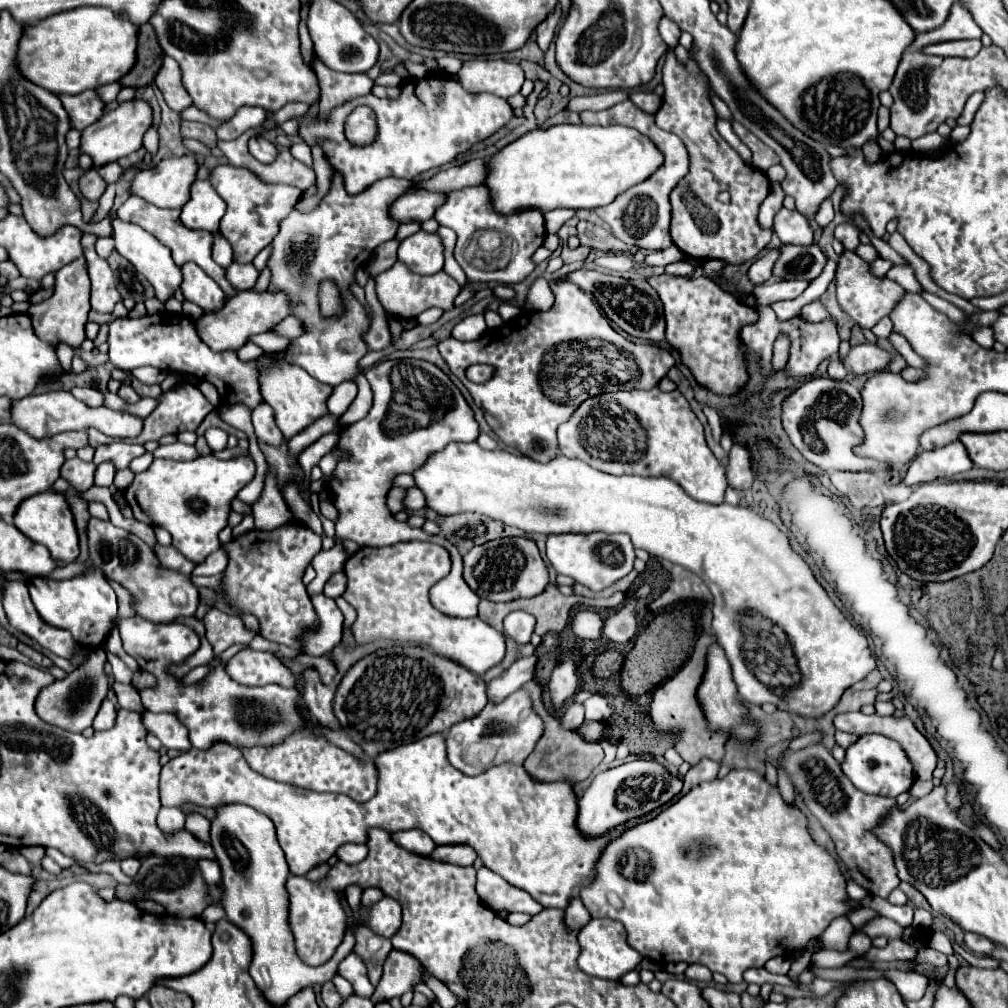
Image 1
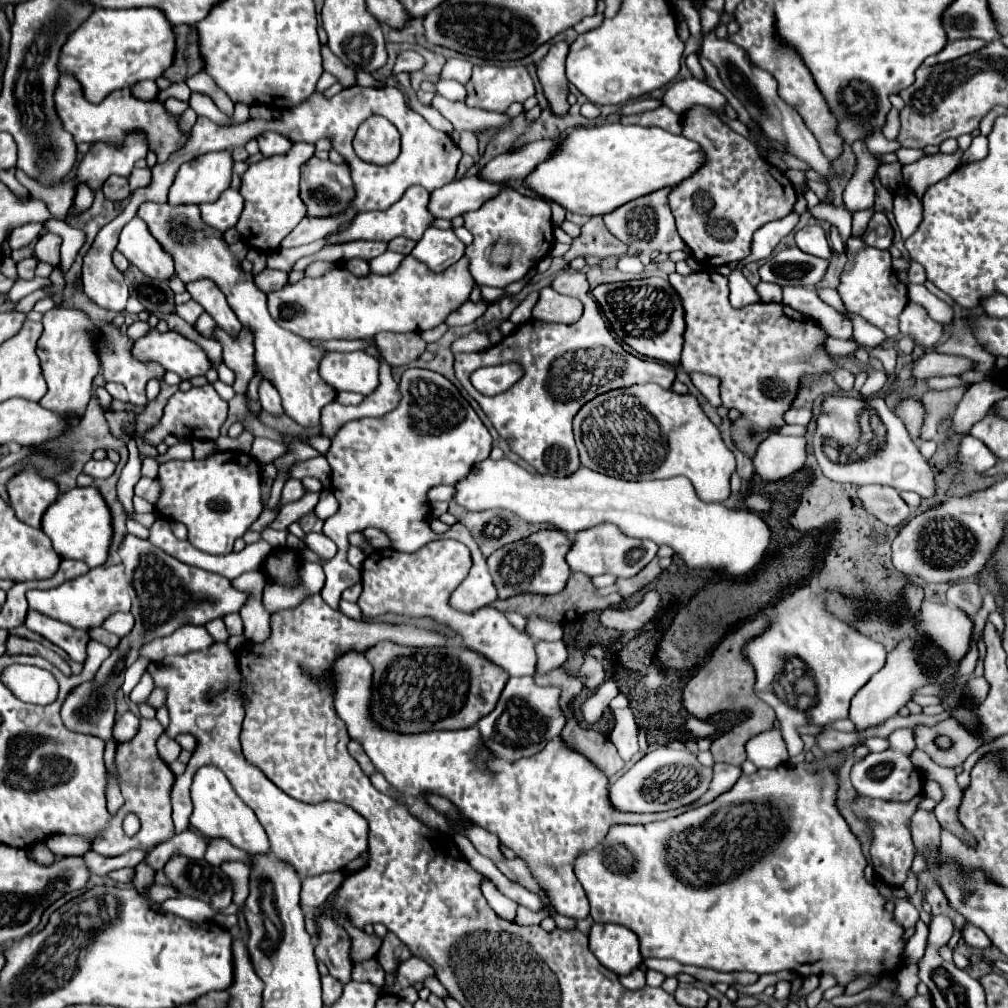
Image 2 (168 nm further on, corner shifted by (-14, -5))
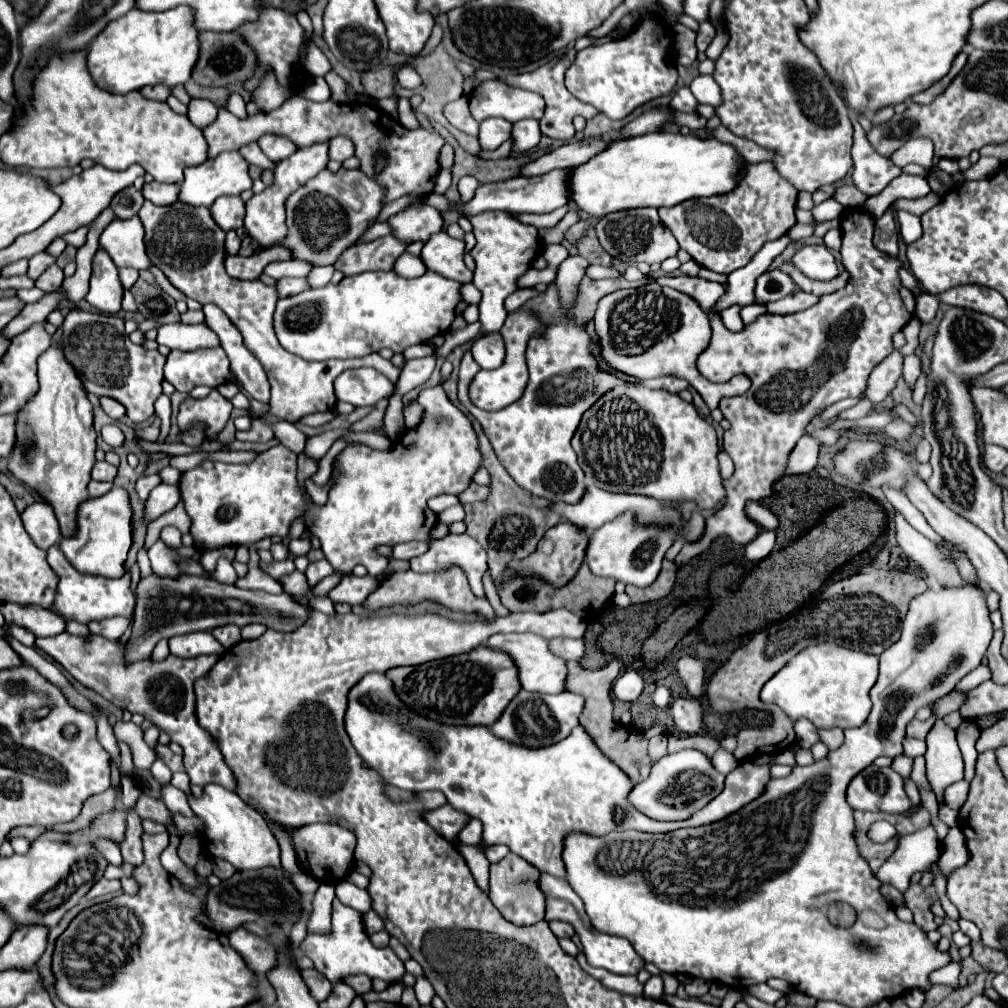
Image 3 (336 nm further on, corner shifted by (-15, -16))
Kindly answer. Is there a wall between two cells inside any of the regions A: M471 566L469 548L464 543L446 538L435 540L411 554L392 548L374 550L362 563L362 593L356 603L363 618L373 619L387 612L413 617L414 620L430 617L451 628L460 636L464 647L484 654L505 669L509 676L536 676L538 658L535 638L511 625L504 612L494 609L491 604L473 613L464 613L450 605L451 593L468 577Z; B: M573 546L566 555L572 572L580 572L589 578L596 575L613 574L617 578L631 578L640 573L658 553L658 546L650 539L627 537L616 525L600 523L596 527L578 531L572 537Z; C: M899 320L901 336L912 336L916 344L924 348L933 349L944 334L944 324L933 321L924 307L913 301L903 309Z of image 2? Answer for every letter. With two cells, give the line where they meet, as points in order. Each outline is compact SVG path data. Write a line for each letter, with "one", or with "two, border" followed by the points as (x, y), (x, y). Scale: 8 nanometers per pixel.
A: one
B: one
C: one

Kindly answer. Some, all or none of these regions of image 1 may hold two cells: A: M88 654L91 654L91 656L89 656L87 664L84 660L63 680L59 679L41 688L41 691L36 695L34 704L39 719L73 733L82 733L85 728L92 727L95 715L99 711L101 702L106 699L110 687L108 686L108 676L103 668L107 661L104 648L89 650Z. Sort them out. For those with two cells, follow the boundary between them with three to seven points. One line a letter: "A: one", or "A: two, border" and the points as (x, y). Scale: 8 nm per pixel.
A: one

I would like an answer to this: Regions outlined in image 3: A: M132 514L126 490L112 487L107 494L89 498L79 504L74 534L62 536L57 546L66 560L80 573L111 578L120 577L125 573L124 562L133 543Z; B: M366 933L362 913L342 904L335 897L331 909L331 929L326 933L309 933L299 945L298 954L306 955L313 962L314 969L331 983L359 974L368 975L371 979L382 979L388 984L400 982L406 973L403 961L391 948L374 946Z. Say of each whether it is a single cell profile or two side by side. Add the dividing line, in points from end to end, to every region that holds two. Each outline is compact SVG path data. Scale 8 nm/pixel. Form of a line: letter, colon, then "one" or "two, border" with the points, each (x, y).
A: one
B: one

